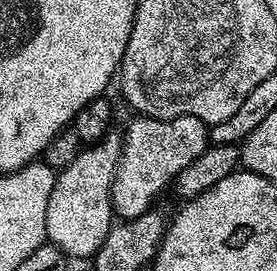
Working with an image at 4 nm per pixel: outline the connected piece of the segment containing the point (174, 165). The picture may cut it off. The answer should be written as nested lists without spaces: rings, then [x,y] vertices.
[[[178,116],[177,118],[145,118],[133,117],[133,122],[122,130],[120,144],[120,162],[116,165],[116,175],[112,181],[112,208],[115,217],[120,220],[137,218],[157,205],[156,197],[164,189],[171,187],[177,176],[186,168],[186,164],[194,164],[198,156],[210,145],[210,127],[208,123],[198,120],[198,116]]]

